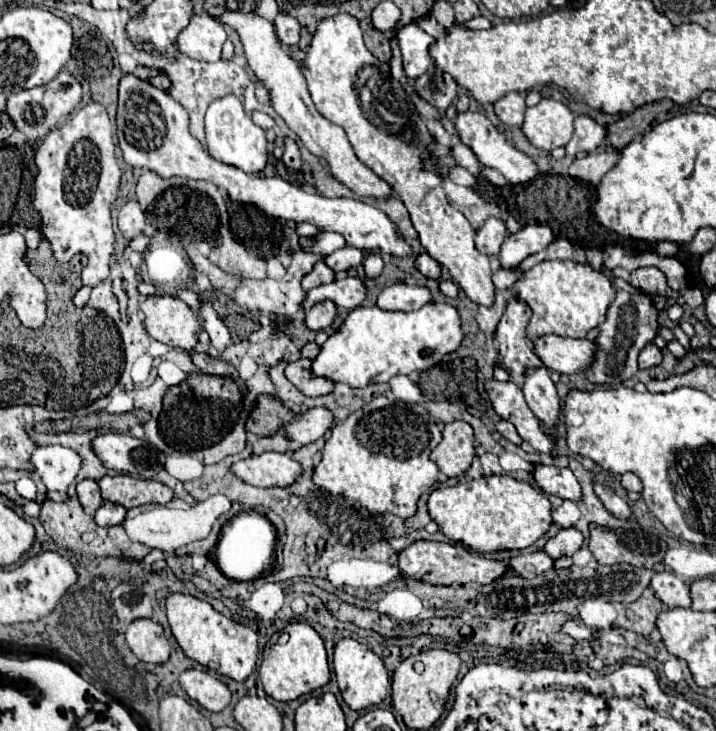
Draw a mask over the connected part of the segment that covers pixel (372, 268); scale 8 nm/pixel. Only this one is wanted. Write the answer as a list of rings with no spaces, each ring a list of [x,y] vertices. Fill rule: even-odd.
[[[371,253],[367,259],[365,259],[365,273],[367,277],[377,277],[383,269],[383,259],[377,255],[377,253]]]

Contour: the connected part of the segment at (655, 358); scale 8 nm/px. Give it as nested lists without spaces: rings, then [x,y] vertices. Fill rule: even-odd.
[[[649,343],[639,355],[639,369],[651,369],[661,363],[661,349],[655,343]]]

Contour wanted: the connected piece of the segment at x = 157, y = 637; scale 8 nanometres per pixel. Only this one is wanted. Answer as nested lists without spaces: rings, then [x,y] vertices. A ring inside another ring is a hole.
[[[135,619],[125,629],[131,651],[145,663],[165,663],[169,659],[169,643],[163,639],[163,627],[153,619]]]

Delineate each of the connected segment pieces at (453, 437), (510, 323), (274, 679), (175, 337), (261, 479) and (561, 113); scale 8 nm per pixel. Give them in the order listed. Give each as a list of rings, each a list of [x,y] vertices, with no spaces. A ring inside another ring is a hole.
[[[453,421],[445,425],[443,441],[433,449],[431,459],[447,477],[459,477],[471,467],[475,447],[473,427],[465,421]]]
[[[511,299],[497,325],[495,339],[499,343],[499,355],[511,373],[525,373],[527,369],[541,365],[539,357],[531,351],[529,339],[525,335],[531,313],[533,311],[525,301]]]
[[[289,623],[283,631],[275,633],[267,641],[265,651],[263,651],[263,663],[259,669],[259,677],[265,687],[265,693],[277,701],[293,701],[305,693],[311,693],[313,689],[323,687],[331,677],[323,639],[309,623]],[[281,633],[289,633],[289,641],[285,645],[277,643]]]
[[[151,295],[143,297],[139,307],[145,313],[145,329],[153,339],[193,351],[199,341],[201,323],[187,303],[171,295]]]
[[[261,453],[233,463],[233,473],[255,487],[289,487],[303,475],[301,463],[289,453]]]
[[[541,99],[535,107],[527,109],[521,129],[535,147],[553,151],[569,143],[575,131],[573,119],[573,113],[561,101]]]

